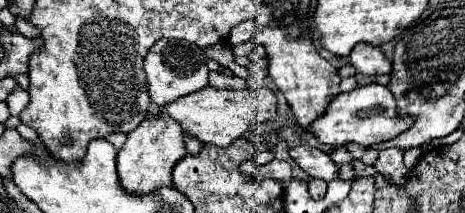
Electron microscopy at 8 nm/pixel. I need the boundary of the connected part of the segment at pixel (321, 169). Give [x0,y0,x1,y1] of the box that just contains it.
[289,146,339,182]

